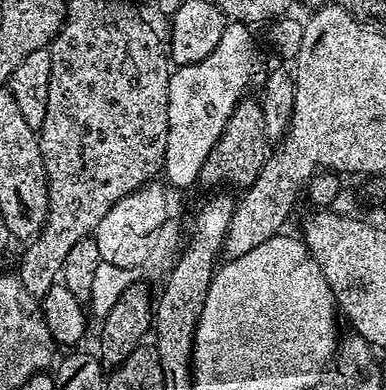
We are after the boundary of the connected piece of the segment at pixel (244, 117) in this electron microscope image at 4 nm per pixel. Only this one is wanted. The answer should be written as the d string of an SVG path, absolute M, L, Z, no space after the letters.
M245 96L237 104L237 108L230 114L225 128L218 138L217 144L213 144L213 152L205 160L205 164L199 173L198 185L215 186L211 188L231 188L227 186L239 186L246 188L257 180L261 168L265 168L271 143L265 132L265 116L262 103L255 97Z

